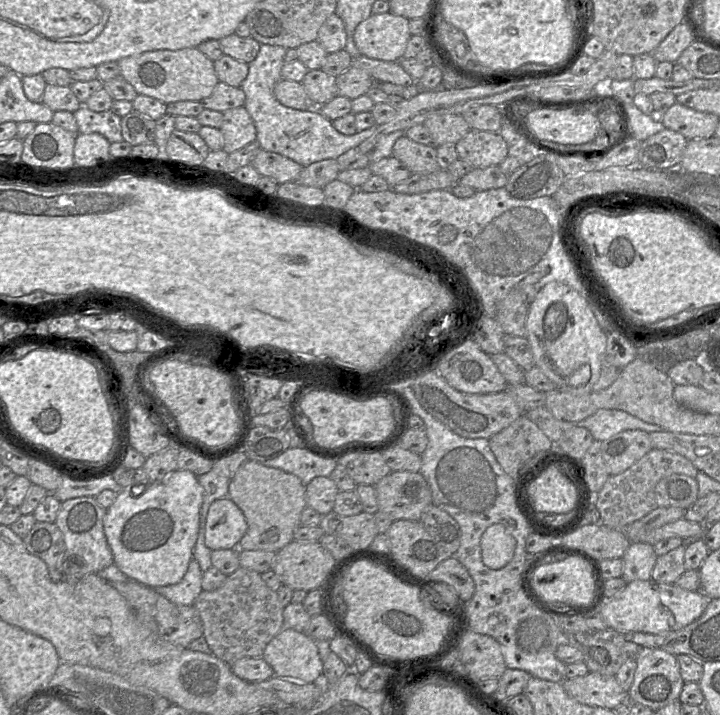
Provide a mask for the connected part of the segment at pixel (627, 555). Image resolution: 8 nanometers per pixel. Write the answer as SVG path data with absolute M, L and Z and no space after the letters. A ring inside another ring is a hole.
M631 543L622 557L622 578L627 584L636 580L650 580L657 557L653 545Z

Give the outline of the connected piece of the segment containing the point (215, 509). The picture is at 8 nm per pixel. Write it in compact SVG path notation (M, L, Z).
M228 496L210 505L205 529L205 544L210 550L238 549L246 531L243 512Z

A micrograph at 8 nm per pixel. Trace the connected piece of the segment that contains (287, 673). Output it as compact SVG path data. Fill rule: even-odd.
M283 628L265 647L262 658L271 666L274 675L283 679L294 679L301 683L313 683L322 680L323 662L315 640L305 632L292 628Z

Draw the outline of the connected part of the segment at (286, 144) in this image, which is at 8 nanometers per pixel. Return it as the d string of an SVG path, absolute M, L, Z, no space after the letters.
M261 44L258 55L248 64L248 75L241 84L245 93L244 107L254 121L259 149L281 154L306 167L321 160L337 159L371 137L374 126L353 135L343 135L318 108L297 110L284 106L276 99L274 86L282 79L286 50L282 46Z

